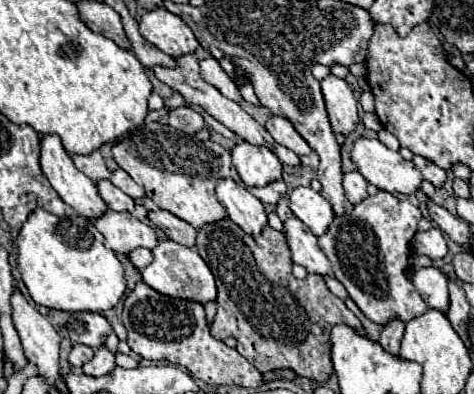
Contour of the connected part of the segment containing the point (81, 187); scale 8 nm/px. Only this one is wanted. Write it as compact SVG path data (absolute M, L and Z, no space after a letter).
M57 134L41 136L41 170L47 176L47 180L51 182L53 190L61 196L61 200L65 204L69 204L77 214L81 214L85 218L97 218L97 216L101 216L107 210L107 204L101 200L95 182L75 168L71 156L63 148L61 138Z

